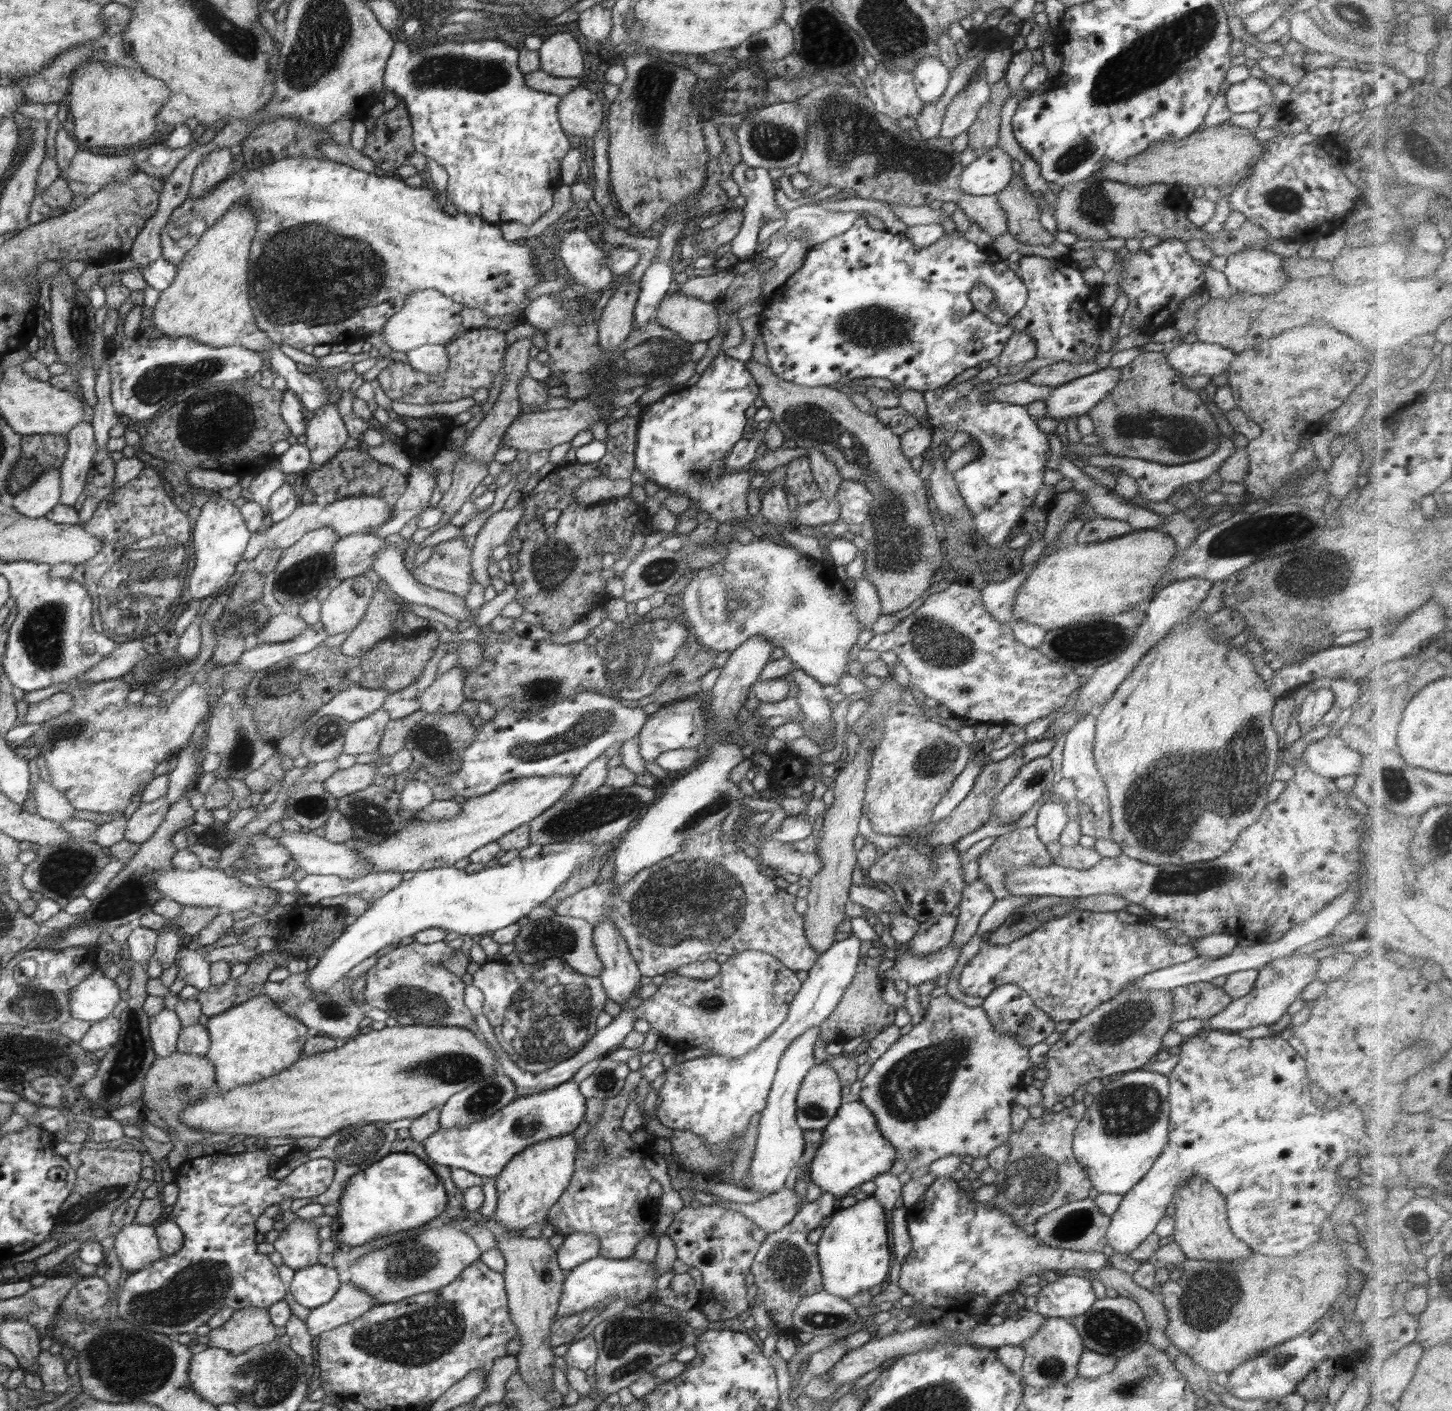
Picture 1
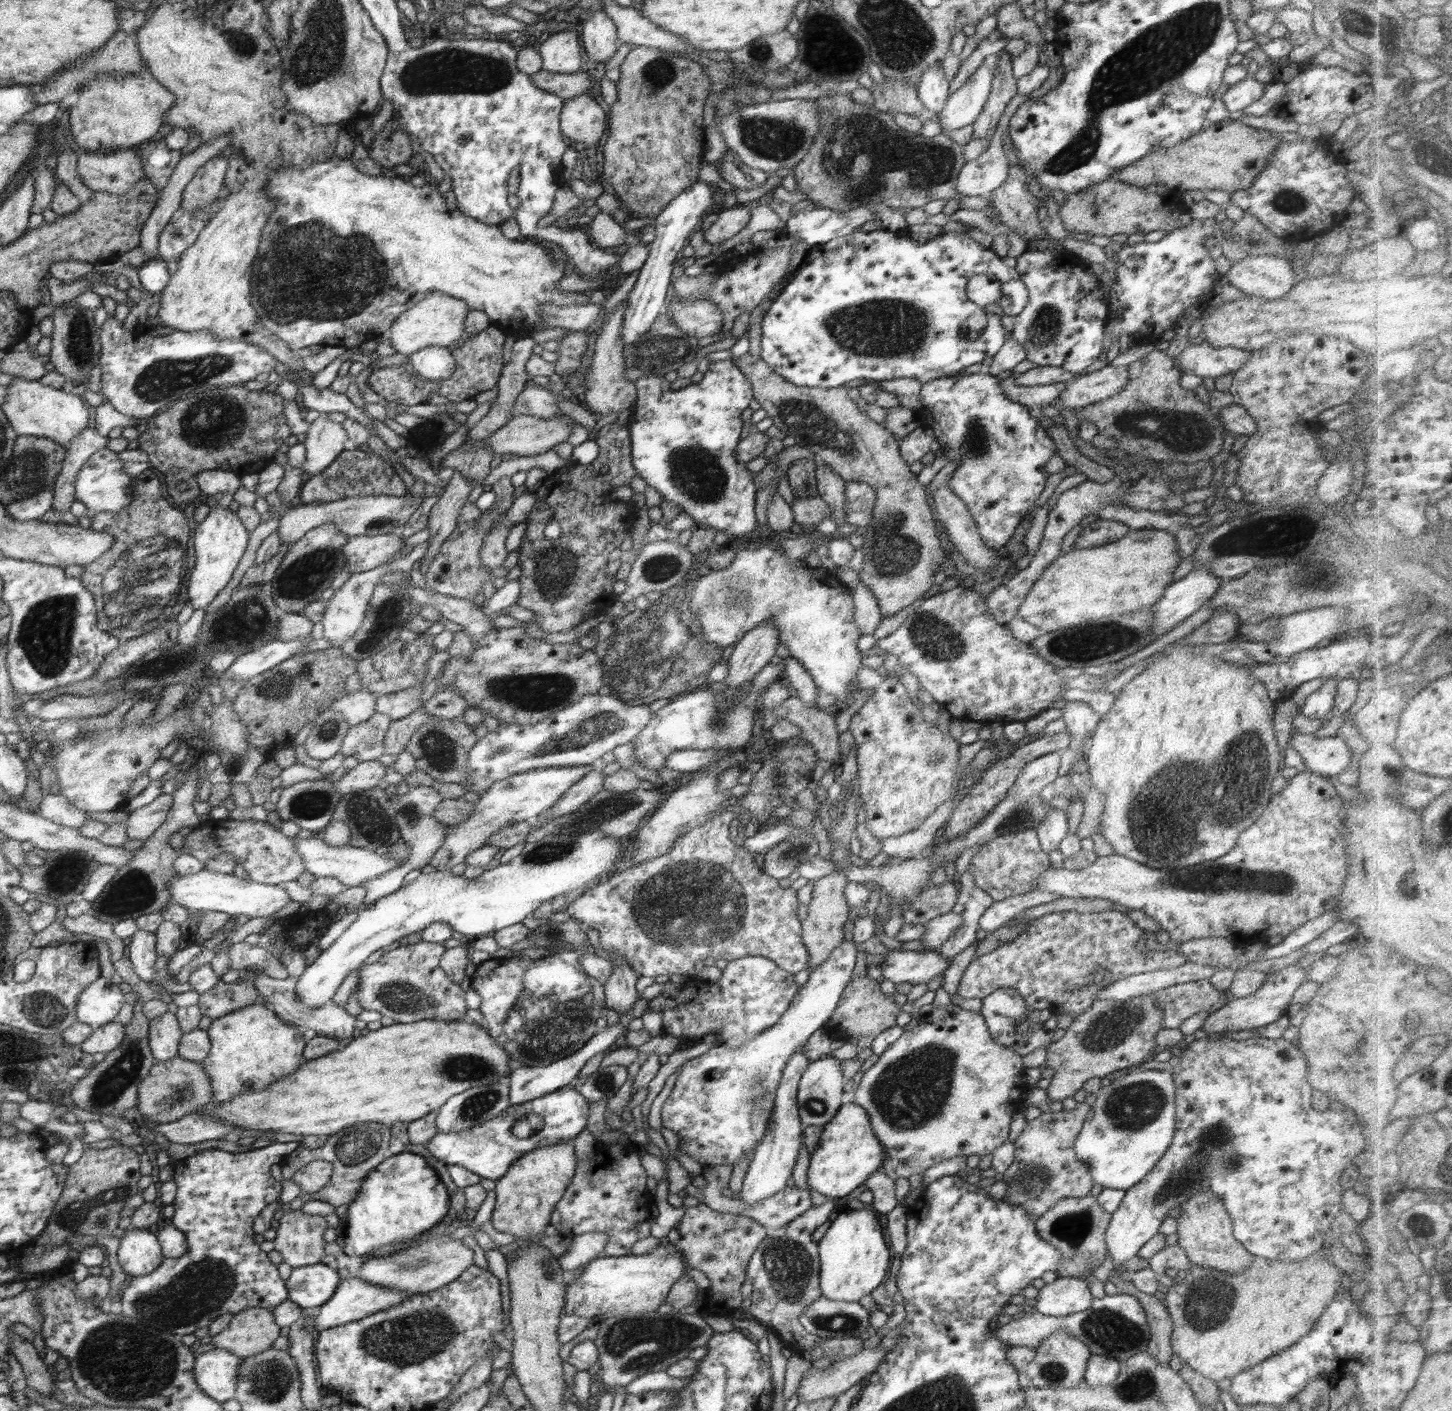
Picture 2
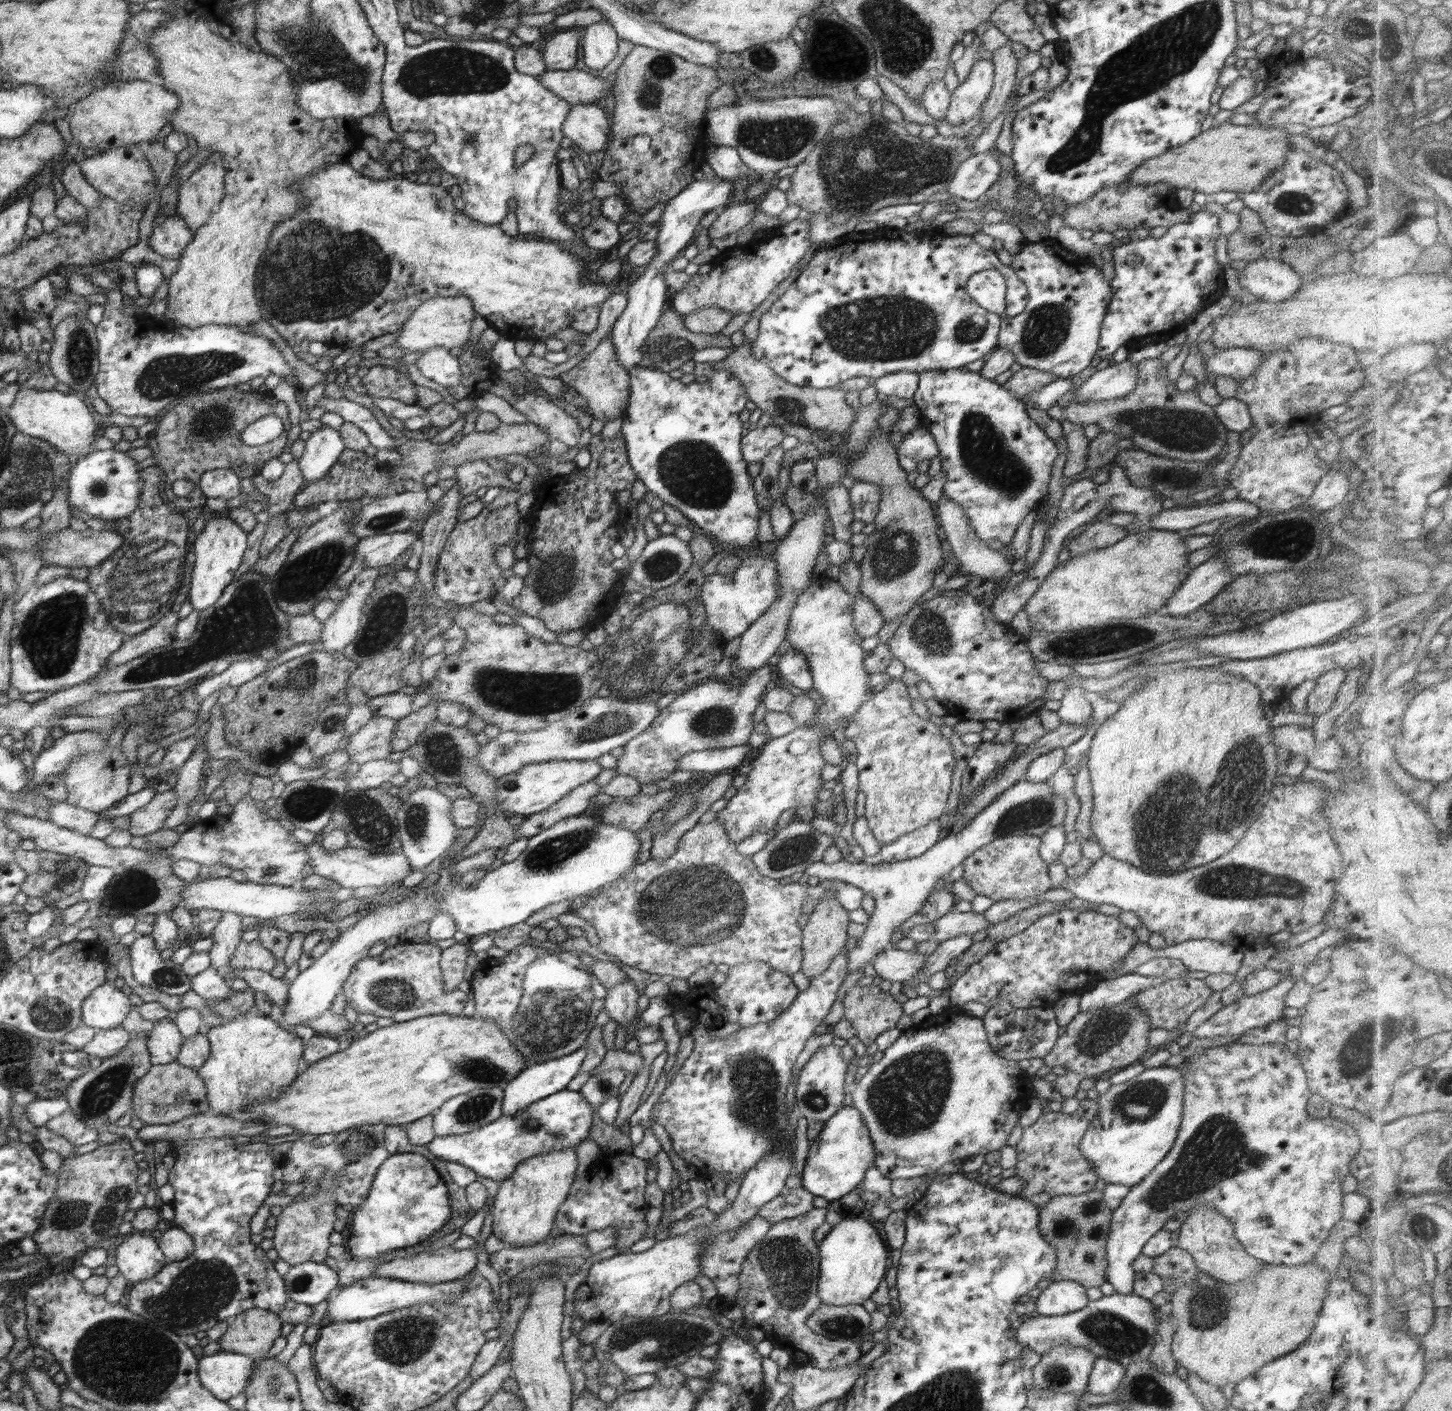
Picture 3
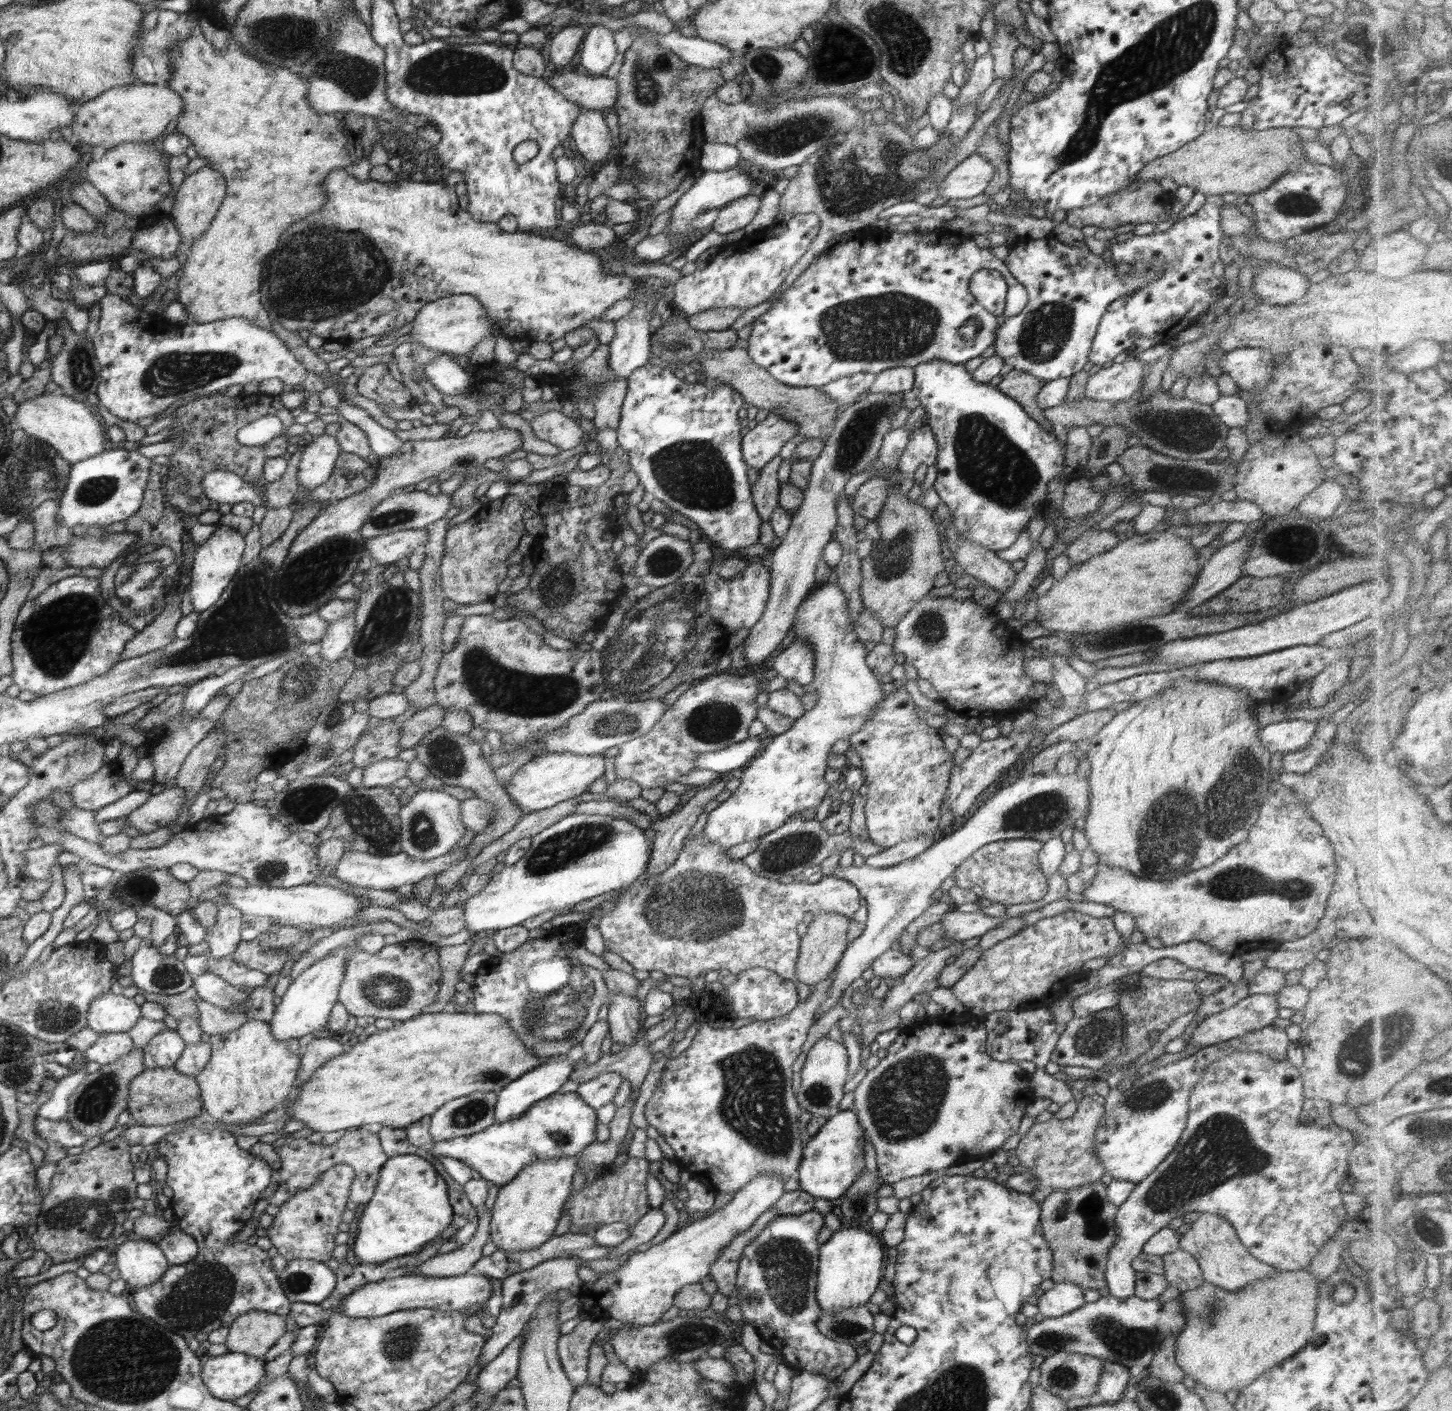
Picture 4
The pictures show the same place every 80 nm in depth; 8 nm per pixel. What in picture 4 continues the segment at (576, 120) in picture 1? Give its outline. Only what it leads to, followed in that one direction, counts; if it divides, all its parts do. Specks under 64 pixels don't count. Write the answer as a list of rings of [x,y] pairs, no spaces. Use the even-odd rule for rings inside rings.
[[[580,110],[580,115],[570,129],[570,138],[574,138],[577,152],[586,160],[605,161],[609,160],[613,150],[610,132],[604,112]]]

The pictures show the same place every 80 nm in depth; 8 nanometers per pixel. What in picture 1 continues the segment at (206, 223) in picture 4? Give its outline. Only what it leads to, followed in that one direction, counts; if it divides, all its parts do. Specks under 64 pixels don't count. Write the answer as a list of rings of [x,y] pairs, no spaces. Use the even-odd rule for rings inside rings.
[[[229,147],[215,148],[209,152],[196,167],[188,197],[198,198],[213,192],[229,176],[234,159]]]

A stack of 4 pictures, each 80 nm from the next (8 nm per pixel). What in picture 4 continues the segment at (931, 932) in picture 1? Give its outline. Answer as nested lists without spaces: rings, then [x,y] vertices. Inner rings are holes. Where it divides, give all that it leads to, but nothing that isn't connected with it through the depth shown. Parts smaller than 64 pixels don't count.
[[[957,909],[946,912],[940,922],[946,931],[946,938],[956,941],[966,941],[982,937],[993,928],[1000,926],[1006,918],[992,918],[981,910],[971,913],[960,912]]]

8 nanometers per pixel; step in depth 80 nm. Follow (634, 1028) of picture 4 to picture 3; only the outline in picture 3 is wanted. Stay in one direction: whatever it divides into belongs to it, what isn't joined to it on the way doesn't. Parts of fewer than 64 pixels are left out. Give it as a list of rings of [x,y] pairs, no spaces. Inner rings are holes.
[[[629,978],[624,983],[608,989],[605,1008],[610,1019],[622,1028],[633,1028],[638,1021],[636,1013],[639,997],[638,988]]]

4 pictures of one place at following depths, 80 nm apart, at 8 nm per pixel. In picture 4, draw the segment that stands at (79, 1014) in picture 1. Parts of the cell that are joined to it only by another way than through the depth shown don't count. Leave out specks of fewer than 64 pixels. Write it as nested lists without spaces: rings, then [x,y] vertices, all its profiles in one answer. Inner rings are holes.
[[[112,992],[106,993],[95,999],[89,1007],[88,1026],[92,1030],[100,1033],[128,1033],[132,1027],[136,1026],[140,1019],[141,1010],[132,998],[126,996],[114,996]]]

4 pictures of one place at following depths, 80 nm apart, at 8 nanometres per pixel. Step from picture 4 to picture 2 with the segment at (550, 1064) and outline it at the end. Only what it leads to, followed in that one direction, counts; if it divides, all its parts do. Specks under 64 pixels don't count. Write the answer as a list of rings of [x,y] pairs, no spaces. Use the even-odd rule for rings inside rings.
[[[620,1022],[614,1026],[606,1026],[604,1029],[600,1029],[595,1035],[590,1038],[588,1042],[582,1048],[578,1049],[578,1052],[572,1053],[566,1058],[562,1058],[561,1061],[553,1062],[552,1065],[524,1067],[517,1064],[512,1067],[512,1074],[510,1074],[510,1096],[509,1101],[512,1106],[515,1104],[524,1104],[530,1102],[535,1098],[540,1098],[548,1094],[554,1093],[566,1086],[573,1084],[573,1080],[578,1078],[578,1074],[582,1067],[586,1064],[592,1055],[605,1051],[614,1044],[615,1040],[622,1035],[624,1028],[620,1025]]]

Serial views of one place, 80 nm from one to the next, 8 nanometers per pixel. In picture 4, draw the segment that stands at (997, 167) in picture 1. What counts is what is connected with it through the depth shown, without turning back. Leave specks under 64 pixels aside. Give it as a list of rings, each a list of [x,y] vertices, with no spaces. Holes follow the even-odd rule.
[[[971,154],[937,186],[938,194],[948,199],[974,198],[985,192],[993,172],[993,166],[983,156]]]

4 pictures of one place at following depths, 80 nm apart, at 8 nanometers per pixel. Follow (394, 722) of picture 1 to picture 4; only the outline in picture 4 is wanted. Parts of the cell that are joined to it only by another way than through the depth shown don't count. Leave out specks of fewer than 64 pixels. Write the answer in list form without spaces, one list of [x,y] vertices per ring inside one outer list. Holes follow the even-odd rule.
[[[433,704],[424,710],[416,711],[411,717],[402,723],[401,737],[398,748],[401,751],[412,749],[419,744],[428,732],[441,726],[447,709],[438,704]]]

